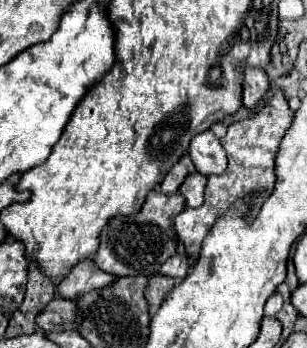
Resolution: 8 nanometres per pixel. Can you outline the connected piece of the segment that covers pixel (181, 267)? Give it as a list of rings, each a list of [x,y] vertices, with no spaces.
[[[178,244],[178,252],[174,258],[170,258],[166,264],[162,264],[160,268],[160,274],[164,276],[172,276],[172,278],[178,278],[180,274],[188,274],[190,272],[190,264],[188,264],[188,256],[184,252],[184,246]]]

